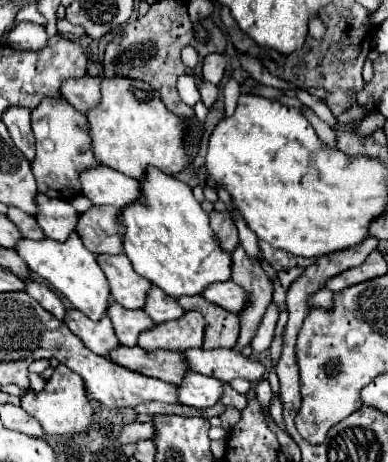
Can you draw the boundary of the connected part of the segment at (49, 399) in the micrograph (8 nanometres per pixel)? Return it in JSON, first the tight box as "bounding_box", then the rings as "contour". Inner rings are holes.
{"bounding_box":[20,364,92,435],"contour":[[[62,364],[56,368],[54,375],[48,380],[44,391],[36,393],[36,391],[28,389],[20,397],[20,407],[24,411],[28,411],[32,417],[36,417],[40,421],[42,429],[46,433],[50,433],[50,435],[80,433],[90,425],[90,419],[92,419],[92,405],[90,405],[90,401],[88,401],[88,397],[84,393],[80,375]]]}

